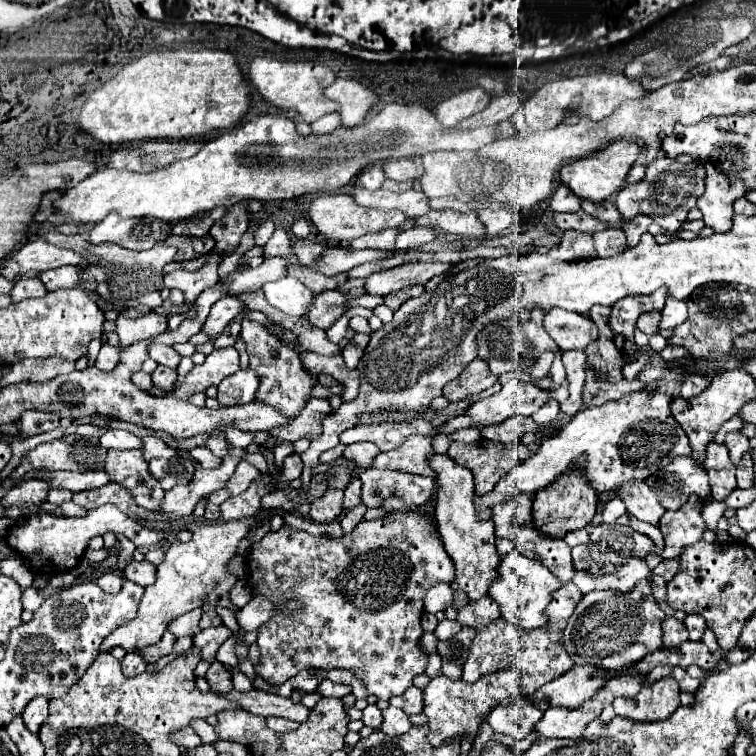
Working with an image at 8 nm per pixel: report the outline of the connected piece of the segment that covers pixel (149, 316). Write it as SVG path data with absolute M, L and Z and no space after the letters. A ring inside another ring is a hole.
M154 311L146 313L144 317L138 317L138 319L128 319L124 315L118 315L118 319L116 319L116 333L120 337L120 347L128 347L136 341L152 339L152 337L164 333L166 327L168 327L168 319Z

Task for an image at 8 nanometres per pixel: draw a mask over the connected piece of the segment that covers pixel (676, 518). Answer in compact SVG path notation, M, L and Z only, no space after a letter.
M688 501L676 511L666 511L662 515L660 531L664 535L664 549L662 559L676 559L680 557L682 549L686 545L692 545L702 539L702 531L706 529L704 519L700 517L702 503L700 501Z

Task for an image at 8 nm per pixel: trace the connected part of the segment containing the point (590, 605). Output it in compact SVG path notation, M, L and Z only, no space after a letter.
M648 579L638 581L634 587L630 593L590 591L582 597L562 633L562 641L572 657L582 657L582 661L600 671L618 671L662 647L662 619L666 615L658 607Z

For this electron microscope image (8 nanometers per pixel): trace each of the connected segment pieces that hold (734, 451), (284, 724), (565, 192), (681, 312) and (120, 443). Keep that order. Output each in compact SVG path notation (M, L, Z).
M740 431L728 433L728 435L726 435L724 445L728 447L728 451L730 451L730 459L734 461L734 465L738 465L738 461L742 459L742 455L744 455L744 453L750 449L748 439L746 439L746 437L744 437Z
M268 717L266 719L266 725L276 731L276 733L288 733L288 731L294 731L298 727L296 721L290 721L290 719L280 719L280 717Z
M562 183L562 185L554 191L550 205L552 205L554 211L578 211L578 209L580 209L580 199L574 197L574 195L570 193L570 189Z
M668 297L666 299L666 305L662 309L662 323L660 323L660 329L666 329L666 327L676 327L680 323L686 321L688 317L688 307L686 307L686 301L678 301L674 297Z
M104 429L100 443L104 449L142 449L140 439L122 429Z

